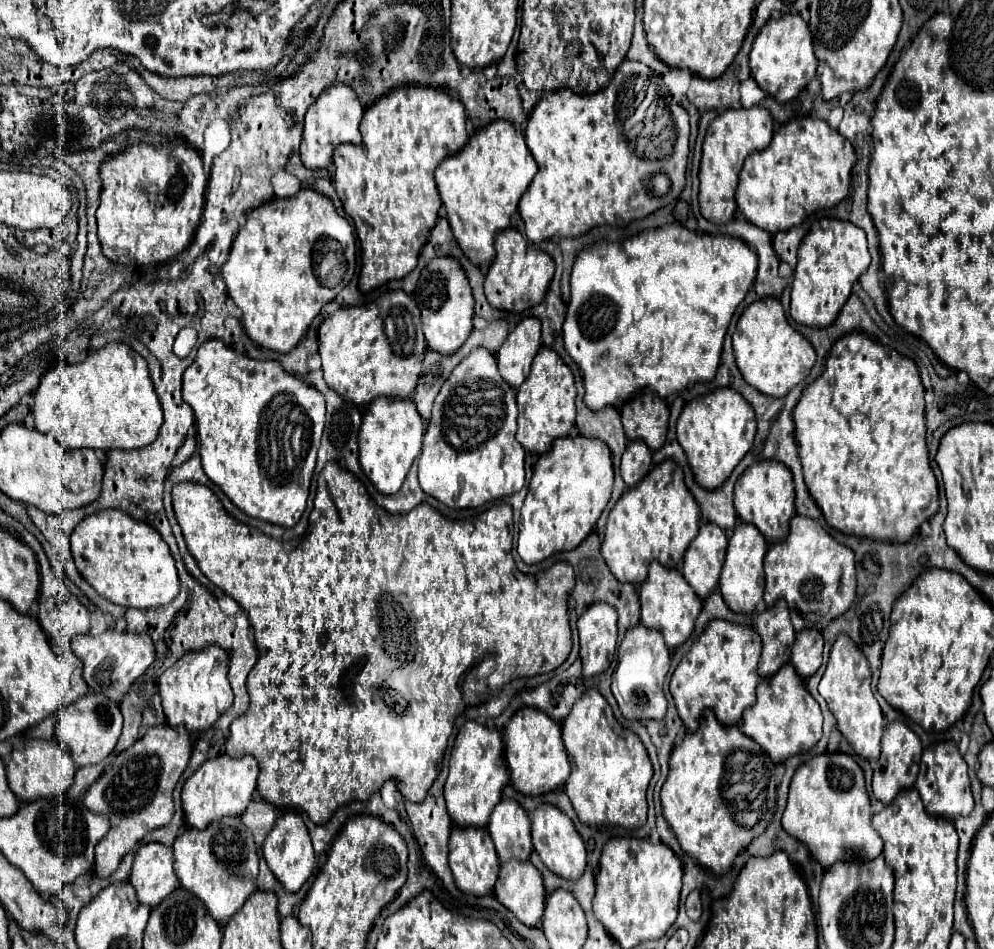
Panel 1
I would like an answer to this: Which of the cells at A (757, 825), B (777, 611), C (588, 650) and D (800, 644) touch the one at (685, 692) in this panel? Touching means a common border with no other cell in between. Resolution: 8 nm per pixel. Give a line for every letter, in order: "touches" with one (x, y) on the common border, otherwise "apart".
A: touches (716, 719)
B: touches (761, 650)
C: apart
D: apart

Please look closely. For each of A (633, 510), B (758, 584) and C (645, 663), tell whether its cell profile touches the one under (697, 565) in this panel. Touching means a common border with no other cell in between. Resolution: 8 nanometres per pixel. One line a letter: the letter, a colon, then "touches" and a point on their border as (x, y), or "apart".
A: touches (688, 545)
B: touches (723, 563)
C: apart

